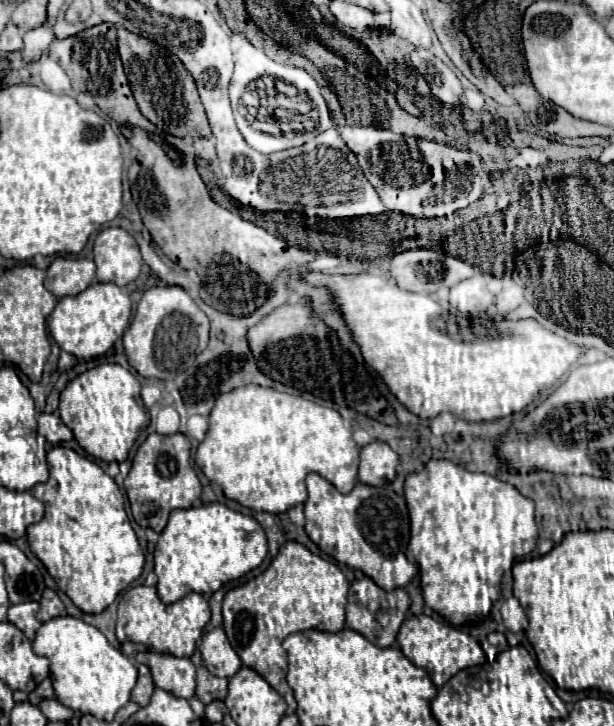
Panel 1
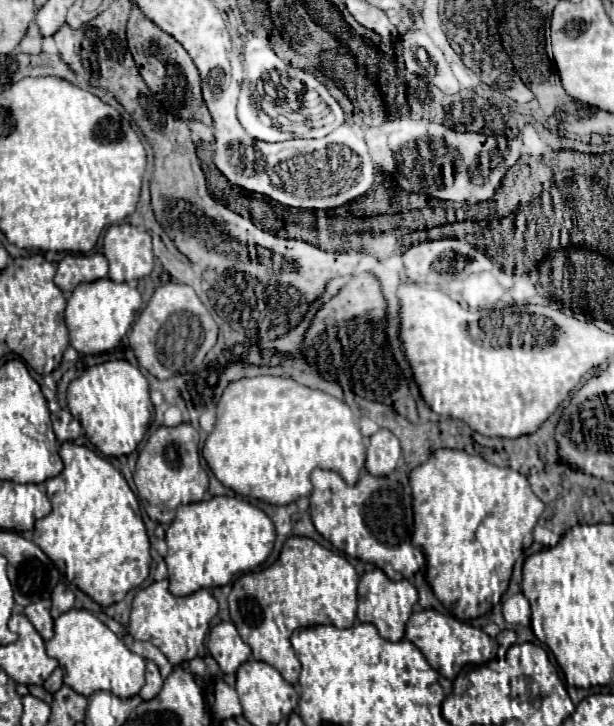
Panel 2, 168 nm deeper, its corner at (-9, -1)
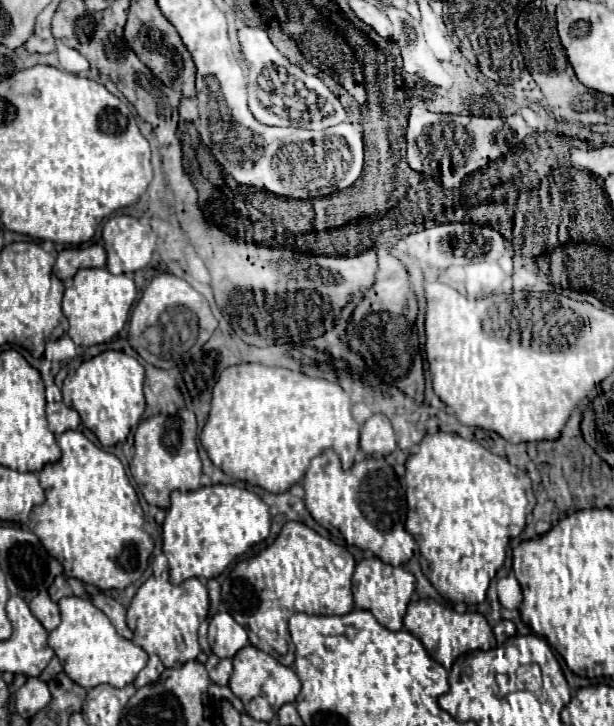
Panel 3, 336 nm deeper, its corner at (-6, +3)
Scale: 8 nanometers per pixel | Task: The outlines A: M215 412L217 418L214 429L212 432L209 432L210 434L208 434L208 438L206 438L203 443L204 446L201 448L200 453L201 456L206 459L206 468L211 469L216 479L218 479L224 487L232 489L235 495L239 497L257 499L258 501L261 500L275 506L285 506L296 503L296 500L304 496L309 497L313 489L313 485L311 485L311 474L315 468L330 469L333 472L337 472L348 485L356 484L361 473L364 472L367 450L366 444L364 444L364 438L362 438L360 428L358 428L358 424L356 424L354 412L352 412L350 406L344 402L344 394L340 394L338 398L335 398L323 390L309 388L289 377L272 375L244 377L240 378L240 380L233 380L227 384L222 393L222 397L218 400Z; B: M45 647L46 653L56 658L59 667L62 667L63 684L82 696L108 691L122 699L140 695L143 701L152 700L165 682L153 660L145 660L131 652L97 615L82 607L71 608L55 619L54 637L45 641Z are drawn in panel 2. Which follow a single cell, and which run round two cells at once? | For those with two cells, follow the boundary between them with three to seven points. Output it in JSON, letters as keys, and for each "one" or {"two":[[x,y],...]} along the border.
{"A":"one","B":{"two":[[147,660],[145,662],[144,683],[139,689],[139,694]]}}

